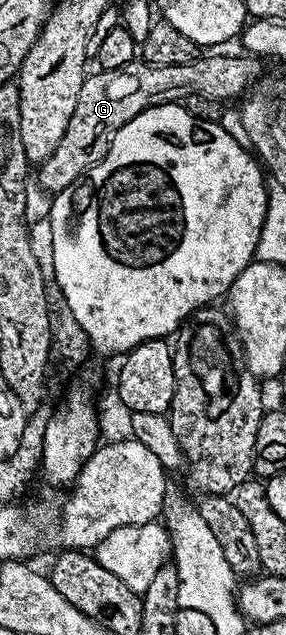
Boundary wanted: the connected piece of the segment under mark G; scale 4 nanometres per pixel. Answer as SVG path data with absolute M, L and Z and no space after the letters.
M209 52L206 53L209 54L206 58L204 55L198 57L196 62L178 66L151 66L144 60L137 60L131 68L98 69L97 74L90 73L79 92L79 100L75 104L75 112L67 124L63 140L59 140L55 152L51 152L51 156L40 163L38 170L41 171L37 174L37 182L46 190L46 195L58 194L60 190L66 190L68 186L86 177L96 162L104 160L119 128L135 120L135 116L147 108L177 104L193 94L201 94L225 104L228 103L228 98L240 99L262 81L262 59L256 56L232 58L229 54L221 53L225 52Z

